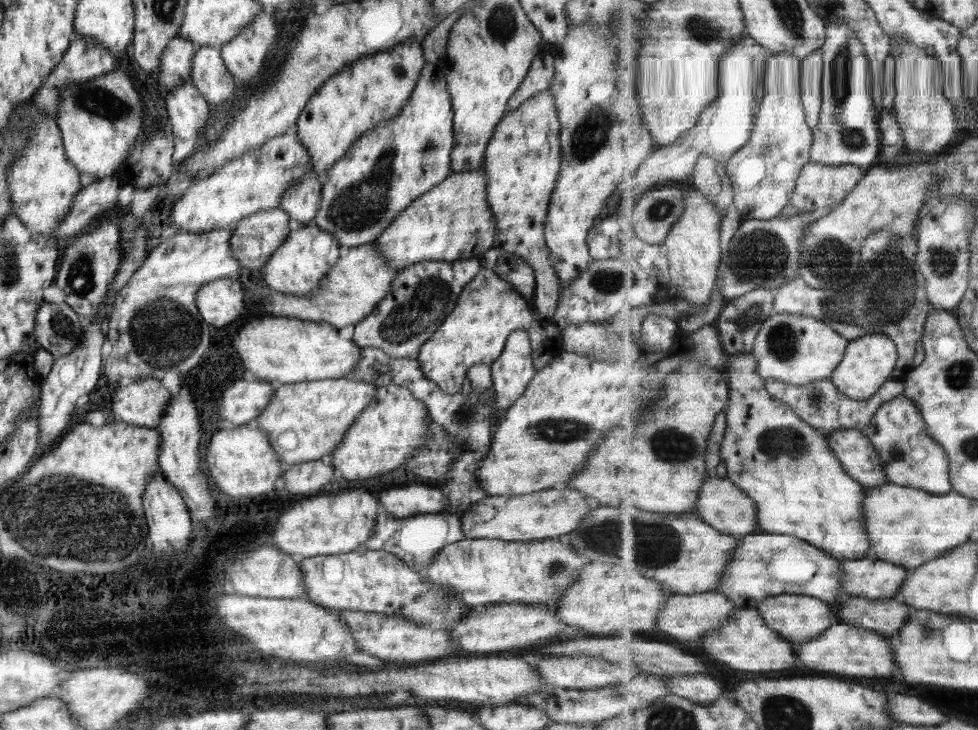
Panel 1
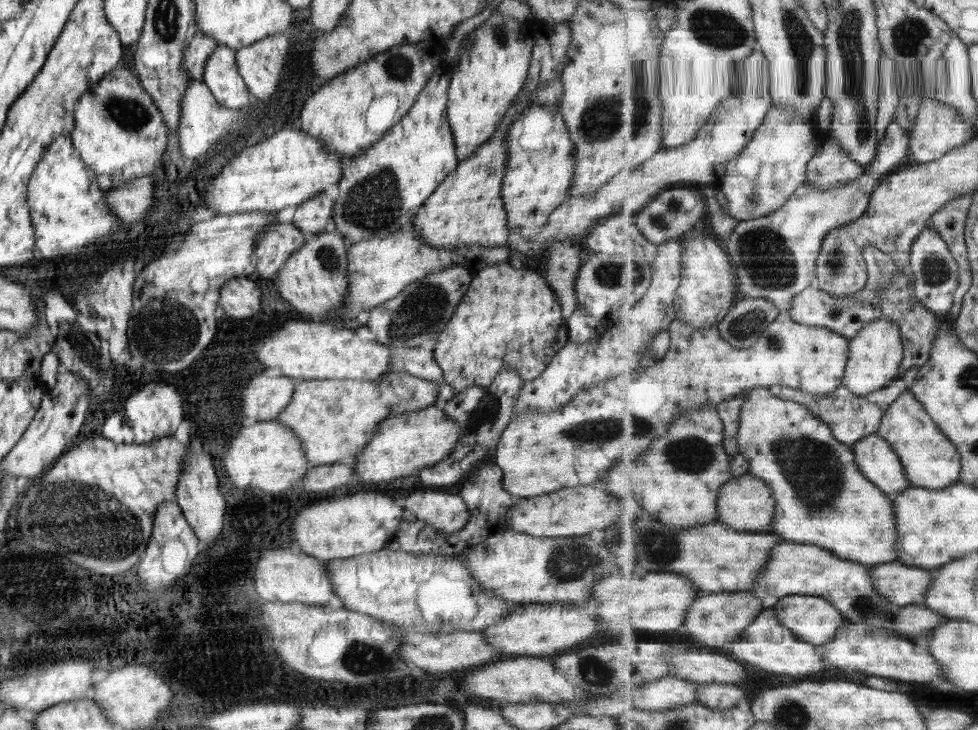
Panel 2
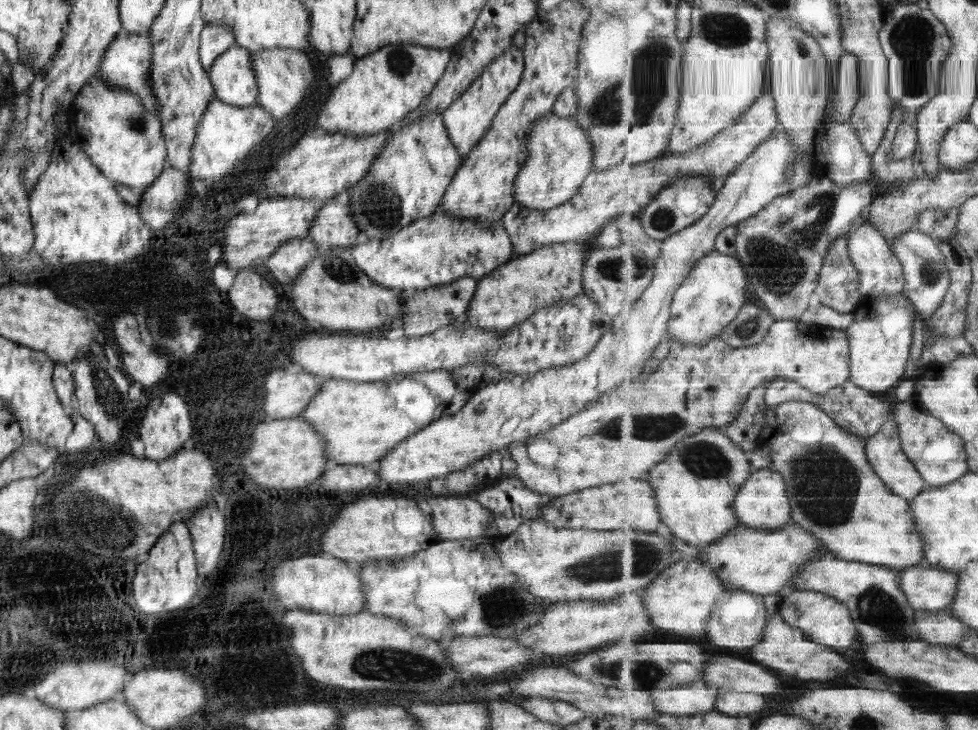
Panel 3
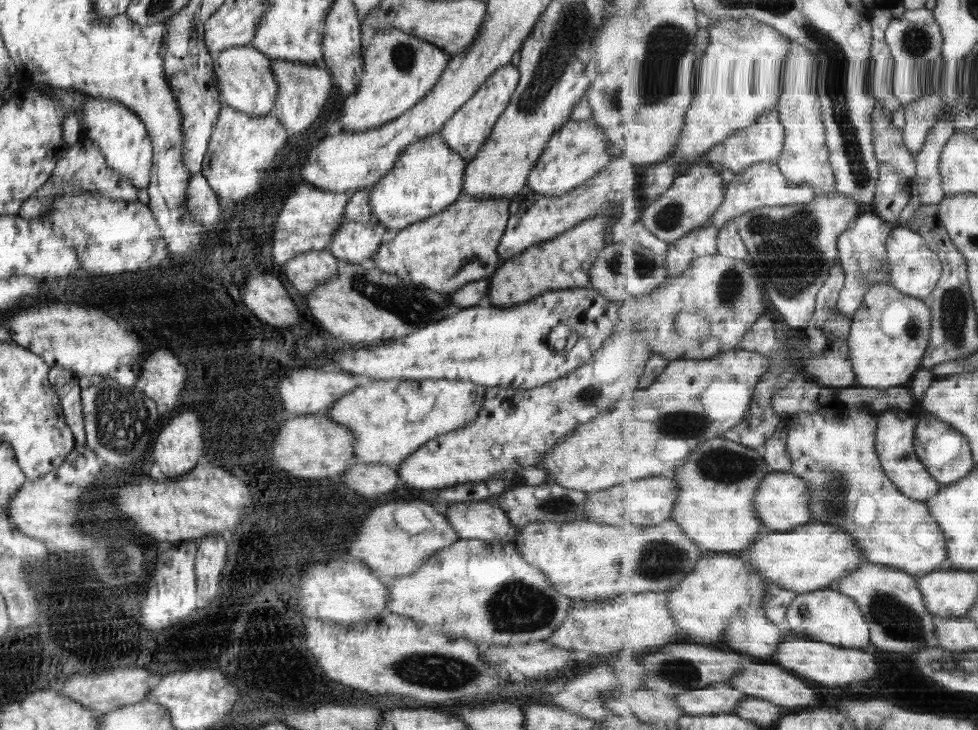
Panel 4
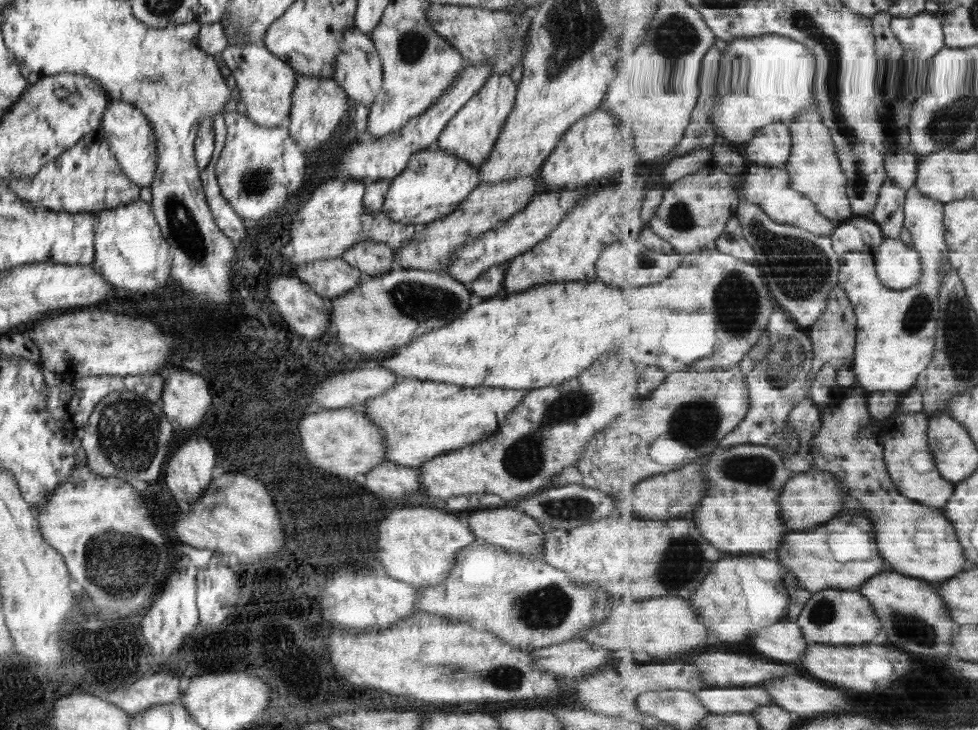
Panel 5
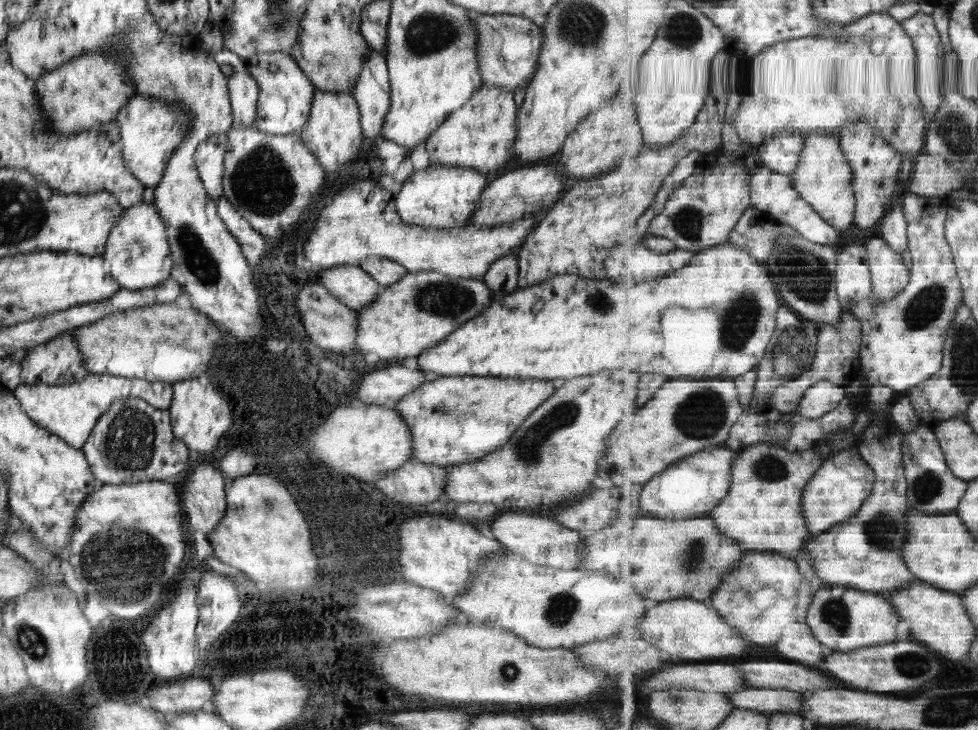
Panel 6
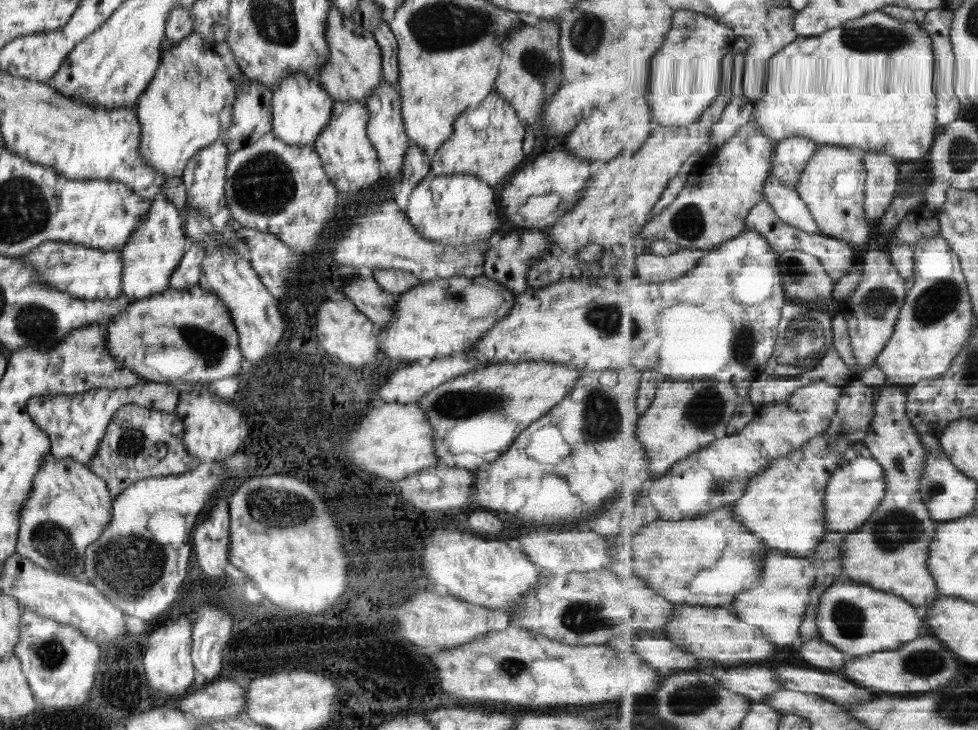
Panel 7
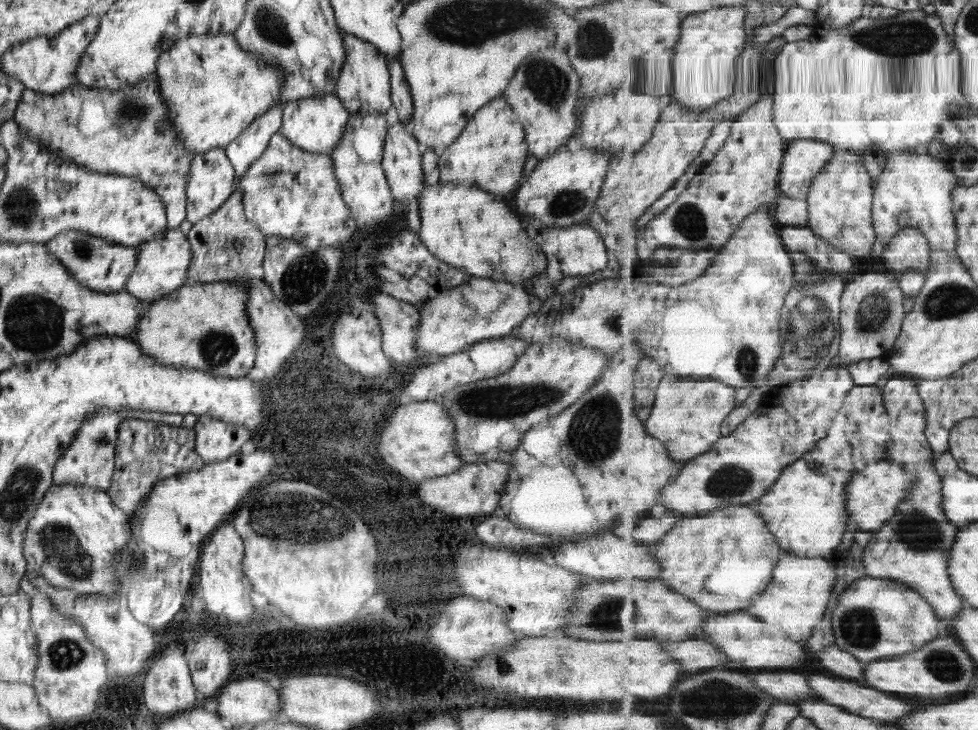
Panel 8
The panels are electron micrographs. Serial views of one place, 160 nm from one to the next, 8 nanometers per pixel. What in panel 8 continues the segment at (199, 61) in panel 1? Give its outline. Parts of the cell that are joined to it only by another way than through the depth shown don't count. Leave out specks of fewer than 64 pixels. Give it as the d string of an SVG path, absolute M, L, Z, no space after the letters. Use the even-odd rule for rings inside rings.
M331 93L314 94L307 98L284 101L282 103L282 118L279 134L291 142L291 146L300 150L331 155L337 147L339 139L343 137L343 127L347 125L349 112L342 106L342 102Z

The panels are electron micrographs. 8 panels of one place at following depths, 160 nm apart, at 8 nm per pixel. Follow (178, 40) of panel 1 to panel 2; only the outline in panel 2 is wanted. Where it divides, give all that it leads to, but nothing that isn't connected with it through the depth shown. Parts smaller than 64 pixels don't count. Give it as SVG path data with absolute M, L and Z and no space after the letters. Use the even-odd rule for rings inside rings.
M199 31L193 35L187 48L184 48L182 67L193 81L201 81L204 62L215 50L216 42L209 37L205 37Z

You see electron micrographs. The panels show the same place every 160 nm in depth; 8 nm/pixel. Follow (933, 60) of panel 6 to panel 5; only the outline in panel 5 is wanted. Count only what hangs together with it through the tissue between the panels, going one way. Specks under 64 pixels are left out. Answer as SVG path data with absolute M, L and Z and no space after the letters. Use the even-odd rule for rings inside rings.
M924 11L911 18L894 17L892 27L906 50L913 50L920 68L926 68L934 55L948 46L944 22L937 13Z

